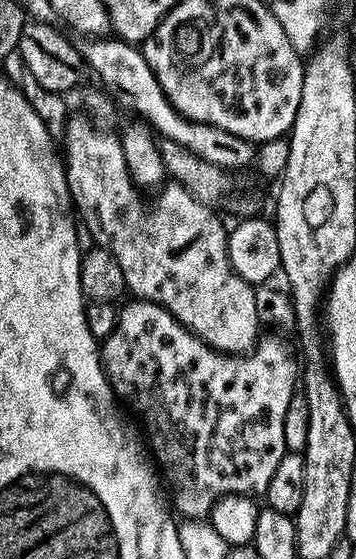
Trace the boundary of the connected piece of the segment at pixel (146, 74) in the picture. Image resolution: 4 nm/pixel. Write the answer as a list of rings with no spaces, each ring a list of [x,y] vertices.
[[[82,39],[77,42],[85,68],[98,76],[97,84],[119,106],[127,105],[145,124],[154,130],[159,138],[180,143],[180,147],[188,147],[188,151],[200,155],[207,163],[216,163],[216,167],[227,171],[242,169],[253,162],[256,157],[255,142],[244,139],[240,135],[232,135],[232,131],[224,131],[215,125],[193,121],[184,116],[166,98],[166,92],[160,87],[152,67],[148,67],[146,56],[137,44],[121,39]]]

